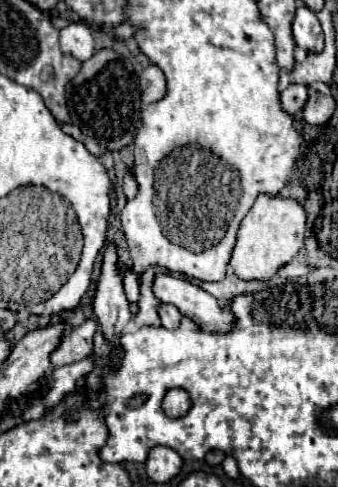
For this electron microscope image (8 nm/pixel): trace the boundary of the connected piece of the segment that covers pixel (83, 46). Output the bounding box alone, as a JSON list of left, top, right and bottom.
[61,24,95,62]

